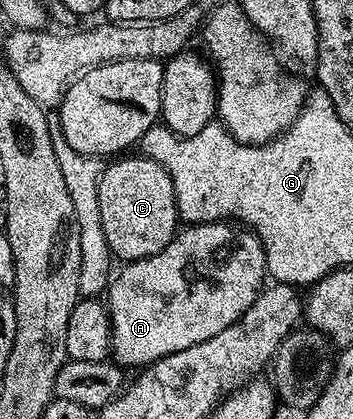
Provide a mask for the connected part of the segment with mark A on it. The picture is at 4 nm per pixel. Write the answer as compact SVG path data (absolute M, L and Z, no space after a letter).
M225 221L183 228L164 251L123 264L121 268L122 274L108 285L108 308L112 357L122 367L145 367L176 351L196 347L196 343L204 343L204 339L212 339L212 335L220 335L220 331L235 325L244 311L252 307L264 288L262 280L268 277L264 247L253 229Z

